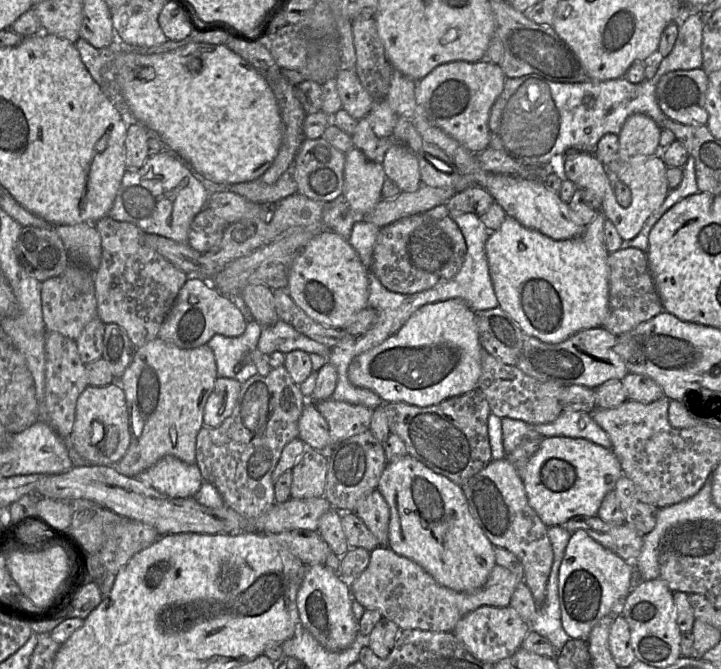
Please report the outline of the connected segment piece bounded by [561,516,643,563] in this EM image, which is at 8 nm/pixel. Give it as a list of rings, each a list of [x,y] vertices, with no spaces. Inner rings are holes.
[[[575,516],[561,526],[571,534],[584,530],[599,544],[630,563],[638,558],[642,550],[643,536],[627,523],[611,524],[599,516]]]

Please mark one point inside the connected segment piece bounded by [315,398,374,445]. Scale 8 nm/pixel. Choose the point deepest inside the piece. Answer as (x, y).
(345, 420)

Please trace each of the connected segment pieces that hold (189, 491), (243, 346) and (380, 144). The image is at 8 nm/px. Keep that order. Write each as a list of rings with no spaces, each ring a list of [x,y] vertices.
[[[174,456],[162,458],[134,478],[171,498],[195,496],[204,480],[196,464],[184,463]]]
[[[255,320],[247,323],[245,332],[237,337],[216,334],[208,342],[217,367],[217,376],[232,378],[242,385],[258,374],[252,361],[252,352],[257,348],[262,326]]]
[[[369,116],[361,118],[352,134],[353,147],[358,148],[370,160],[382,164],[386,151],[395,142],[392,137],[378,137],[373,132]]]

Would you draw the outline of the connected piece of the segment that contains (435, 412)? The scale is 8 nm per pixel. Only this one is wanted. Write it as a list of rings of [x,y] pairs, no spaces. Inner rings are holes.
[[[478,387],[433,406],[384,402],[384,409],[390,433],[402,439],[408,455],[461,488],[493,460],[488,433],[491,411],[484,393]]]

